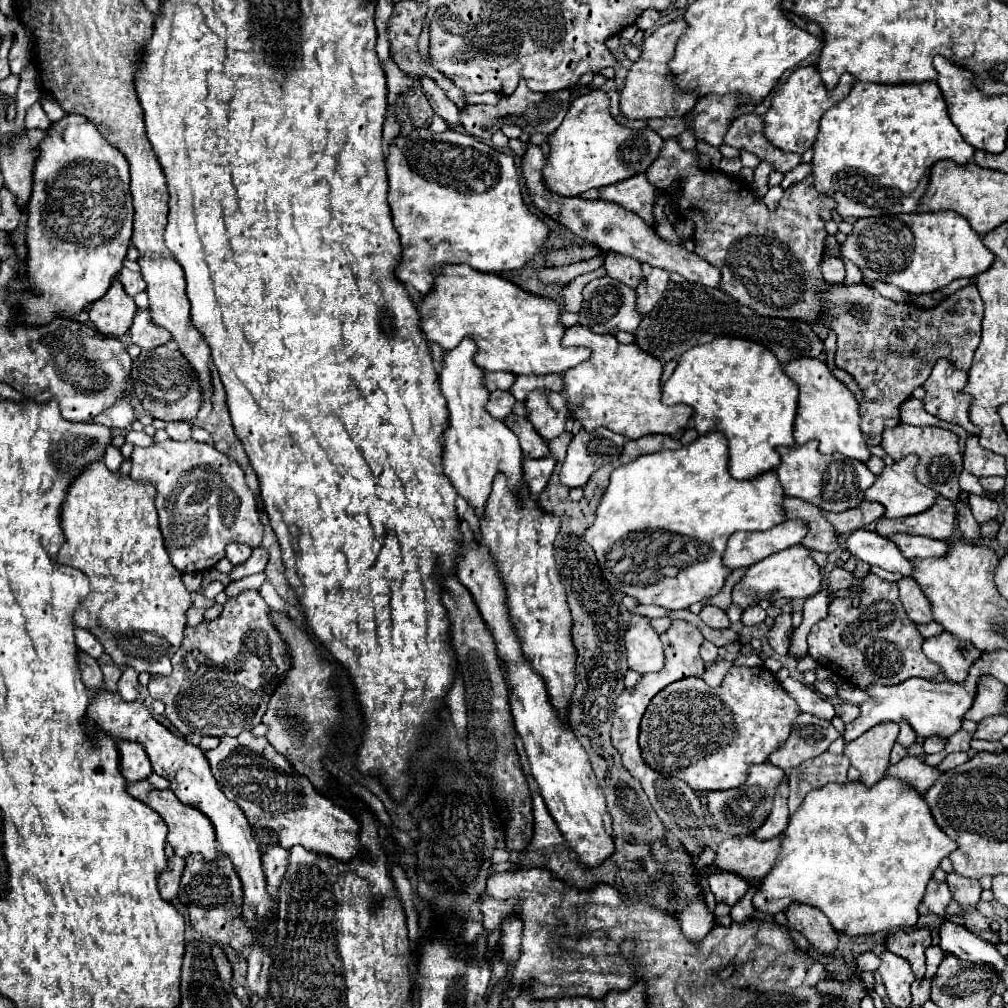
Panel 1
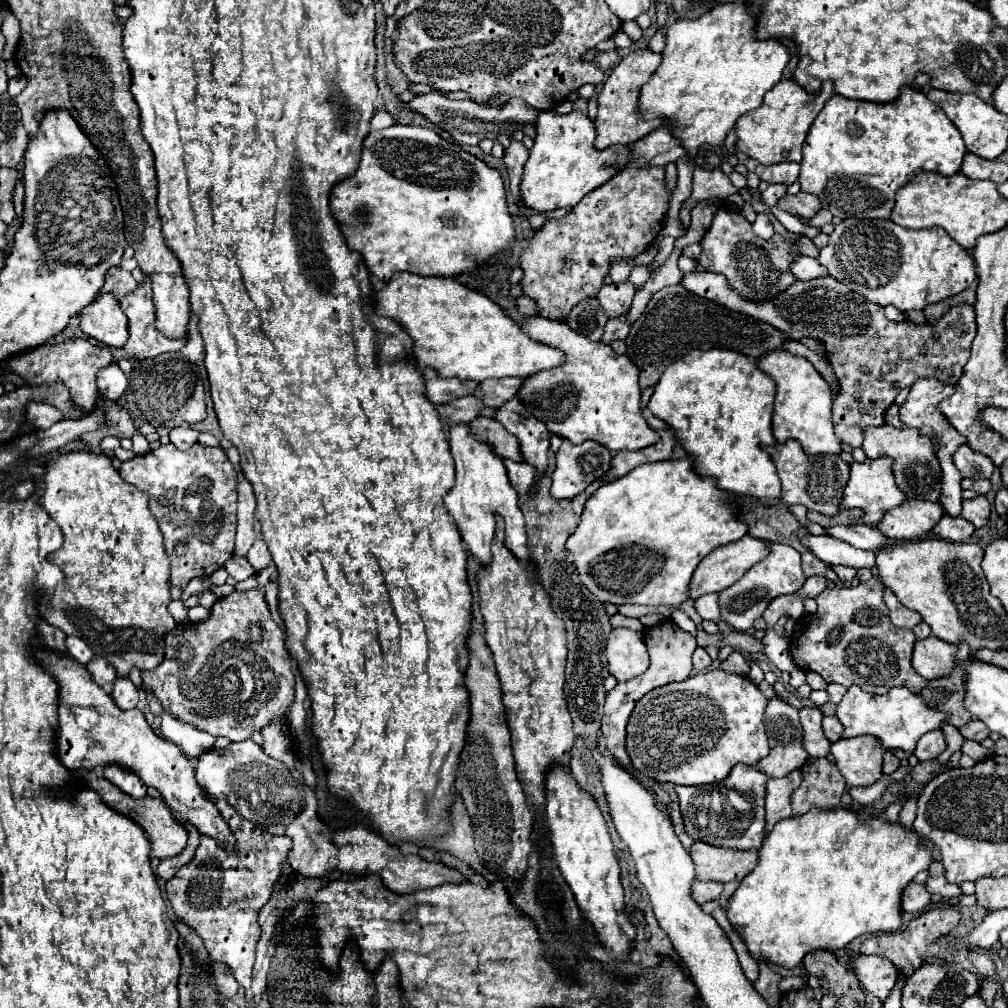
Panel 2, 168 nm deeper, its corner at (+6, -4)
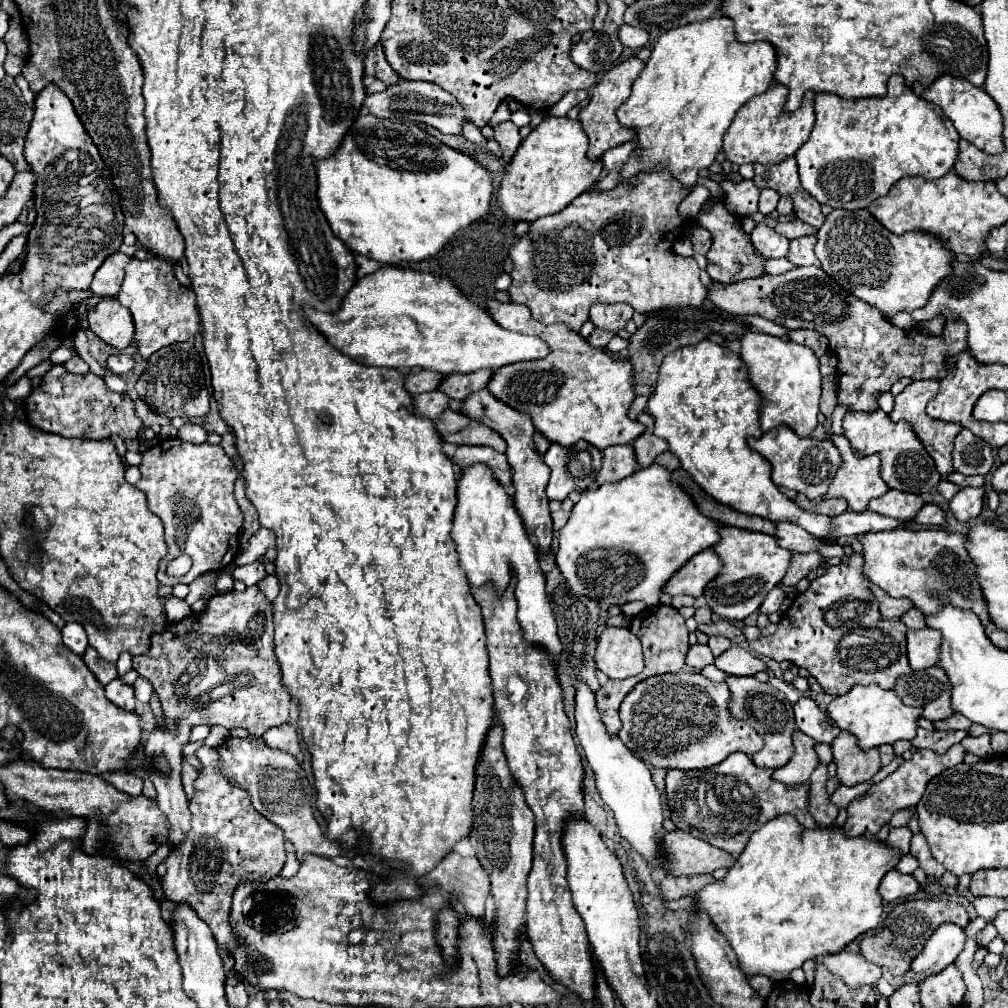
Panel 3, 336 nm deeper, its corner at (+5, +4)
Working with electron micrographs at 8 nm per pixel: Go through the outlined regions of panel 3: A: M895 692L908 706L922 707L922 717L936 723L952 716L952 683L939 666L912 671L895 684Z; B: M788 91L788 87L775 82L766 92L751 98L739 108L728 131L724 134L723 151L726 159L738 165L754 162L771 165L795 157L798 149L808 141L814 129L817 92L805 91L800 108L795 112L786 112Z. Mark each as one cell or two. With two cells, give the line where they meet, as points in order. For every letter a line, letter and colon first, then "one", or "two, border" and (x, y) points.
A: one
B: one

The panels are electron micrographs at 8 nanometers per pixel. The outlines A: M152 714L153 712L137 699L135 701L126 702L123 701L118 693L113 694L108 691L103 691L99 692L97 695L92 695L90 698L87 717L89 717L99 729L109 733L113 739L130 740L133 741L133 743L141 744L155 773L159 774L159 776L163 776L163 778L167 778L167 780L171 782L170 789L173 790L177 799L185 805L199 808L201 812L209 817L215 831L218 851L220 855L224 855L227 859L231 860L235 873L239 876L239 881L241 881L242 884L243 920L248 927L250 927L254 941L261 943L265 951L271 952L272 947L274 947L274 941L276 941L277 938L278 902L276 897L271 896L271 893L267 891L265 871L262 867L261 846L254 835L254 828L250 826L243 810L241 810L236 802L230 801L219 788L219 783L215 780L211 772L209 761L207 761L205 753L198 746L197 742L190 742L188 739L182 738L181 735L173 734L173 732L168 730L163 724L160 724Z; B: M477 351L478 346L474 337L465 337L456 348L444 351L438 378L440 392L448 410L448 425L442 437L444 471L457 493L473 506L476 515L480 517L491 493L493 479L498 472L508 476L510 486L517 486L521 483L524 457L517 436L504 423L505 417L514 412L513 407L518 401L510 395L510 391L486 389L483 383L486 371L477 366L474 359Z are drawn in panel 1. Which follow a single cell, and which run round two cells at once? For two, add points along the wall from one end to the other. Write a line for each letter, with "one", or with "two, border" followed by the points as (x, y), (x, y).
A: one
B: two, border (490, 391), (485, 401), (485, 409), (491, 415), (503, 421)

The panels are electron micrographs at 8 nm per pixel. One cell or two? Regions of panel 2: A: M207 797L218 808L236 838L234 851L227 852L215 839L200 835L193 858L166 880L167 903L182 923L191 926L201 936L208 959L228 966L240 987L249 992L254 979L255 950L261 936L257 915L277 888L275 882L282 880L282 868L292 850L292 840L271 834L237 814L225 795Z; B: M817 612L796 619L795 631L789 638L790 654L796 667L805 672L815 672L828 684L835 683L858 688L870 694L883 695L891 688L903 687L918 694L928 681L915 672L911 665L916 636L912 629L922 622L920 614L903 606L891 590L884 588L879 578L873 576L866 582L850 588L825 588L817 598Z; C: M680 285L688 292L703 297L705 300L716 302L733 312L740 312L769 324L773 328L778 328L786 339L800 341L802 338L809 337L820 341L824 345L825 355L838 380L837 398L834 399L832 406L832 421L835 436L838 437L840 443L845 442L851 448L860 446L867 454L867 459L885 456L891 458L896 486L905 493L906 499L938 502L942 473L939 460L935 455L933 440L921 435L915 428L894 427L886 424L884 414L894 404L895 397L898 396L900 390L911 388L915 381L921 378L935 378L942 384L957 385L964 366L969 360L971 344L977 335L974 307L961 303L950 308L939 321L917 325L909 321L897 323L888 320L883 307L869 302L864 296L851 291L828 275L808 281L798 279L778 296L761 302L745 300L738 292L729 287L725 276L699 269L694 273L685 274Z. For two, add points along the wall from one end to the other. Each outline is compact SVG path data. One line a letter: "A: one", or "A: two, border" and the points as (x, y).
A: one
B: two, border (884, 588), (882, 590), (882, 601), (887, 608), (888, 619), (897, 627), (911, 629)
C: two, border (885, 423), (877, 426), (868, 426), (862, 432), (861, 446)

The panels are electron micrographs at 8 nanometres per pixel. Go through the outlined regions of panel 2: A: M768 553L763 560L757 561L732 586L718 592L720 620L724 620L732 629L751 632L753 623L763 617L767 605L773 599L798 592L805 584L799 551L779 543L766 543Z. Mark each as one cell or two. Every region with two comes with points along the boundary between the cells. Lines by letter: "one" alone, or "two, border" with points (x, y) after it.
A: one

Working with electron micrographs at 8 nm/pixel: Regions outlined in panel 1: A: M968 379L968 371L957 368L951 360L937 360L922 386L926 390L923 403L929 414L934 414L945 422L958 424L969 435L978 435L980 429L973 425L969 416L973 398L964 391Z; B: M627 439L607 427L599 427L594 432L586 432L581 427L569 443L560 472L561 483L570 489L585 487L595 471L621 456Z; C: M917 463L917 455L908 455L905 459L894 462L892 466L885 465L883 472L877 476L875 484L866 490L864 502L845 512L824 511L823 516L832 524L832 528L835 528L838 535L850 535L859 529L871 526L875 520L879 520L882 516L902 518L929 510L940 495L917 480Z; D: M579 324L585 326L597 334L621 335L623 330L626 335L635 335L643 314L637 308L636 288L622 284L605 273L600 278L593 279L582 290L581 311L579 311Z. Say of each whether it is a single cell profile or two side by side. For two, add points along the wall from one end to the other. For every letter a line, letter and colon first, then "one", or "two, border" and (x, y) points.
A: one
B: one
C: two, border (864, 500), (867, 499), (880, 503), (884, 508), (884, 515)
D: one

